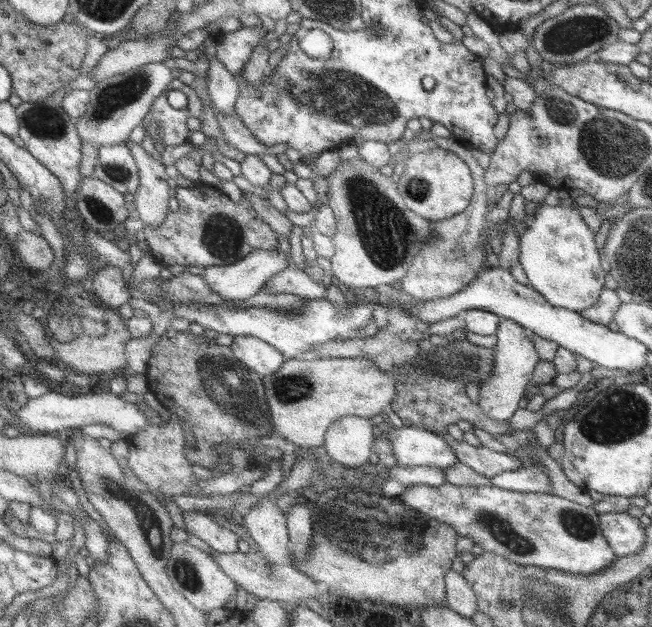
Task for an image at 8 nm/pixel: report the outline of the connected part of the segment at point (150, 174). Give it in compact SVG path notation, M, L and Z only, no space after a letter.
M130 140L127 143L131 146L142 176L140 190L134 195L133 202L146 226L158 228L163 226L171 213L172 187L168 184L170 176L166 172L166 165L159 158L150 156L140 143Z

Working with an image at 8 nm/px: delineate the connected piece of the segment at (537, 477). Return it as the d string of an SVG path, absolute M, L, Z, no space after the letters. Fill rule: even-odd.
M537 465L523 466L490 478L493 486L508 489L512 492L532 492L552 494L552 483L547 474Z

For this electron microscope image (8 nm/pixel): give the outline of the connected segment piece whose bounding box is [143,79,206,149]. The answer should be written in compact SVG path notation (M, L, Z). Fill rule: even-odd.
M176 79L169 90L154 103L151 113L143 122L149 135L160 149L168 145L178 146L190 141L192 130L188 128L190 118L204 118L204 104L198 92L182 80ZM169 90L182 90L189 98L189 106L178 109L168 102Z

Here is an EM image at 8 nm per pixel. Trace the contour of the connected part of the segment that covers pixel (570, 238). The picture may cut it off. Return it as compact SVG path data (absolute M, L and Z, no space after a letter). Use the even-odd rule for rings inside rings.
M539 205L526 231L519 238L519 265L528 277L528 284L539 292L552 306L582 312L596 304L601 291L604 290L606 272L600 265L601 251L594 243L595 232L584 222L579 210L574 207Z

